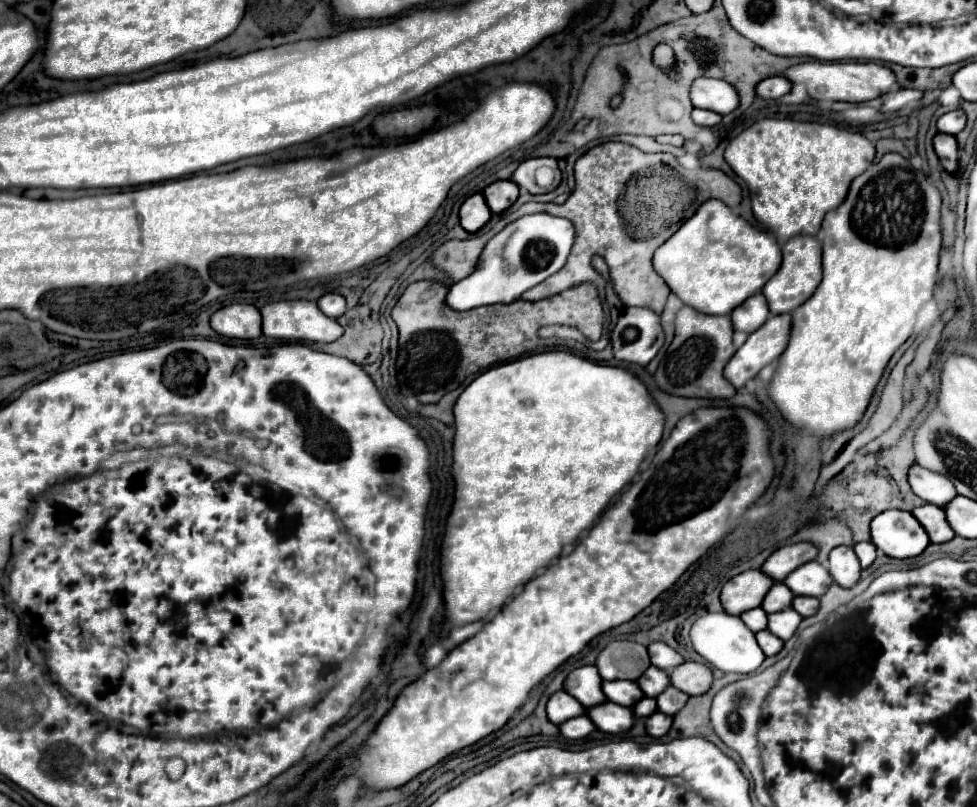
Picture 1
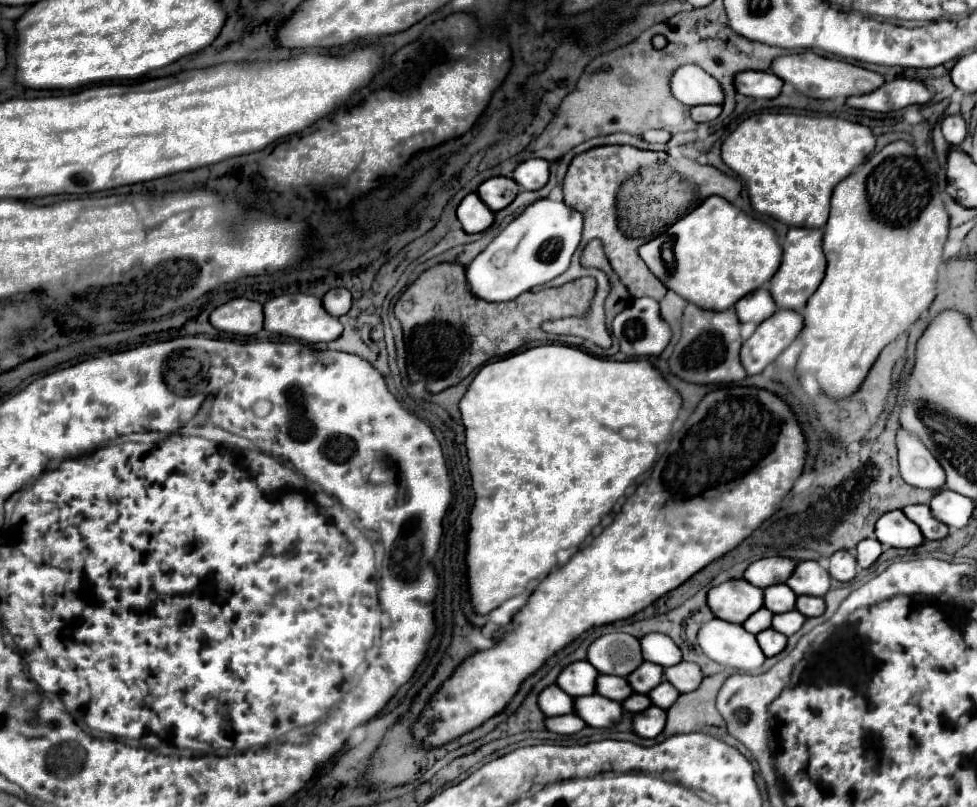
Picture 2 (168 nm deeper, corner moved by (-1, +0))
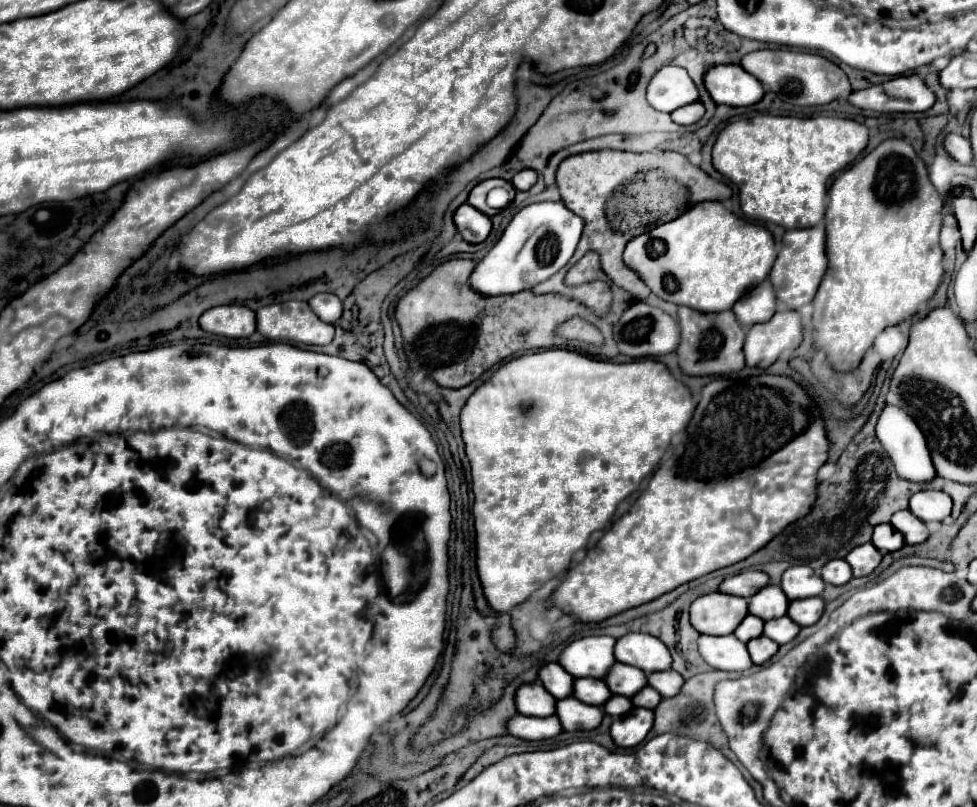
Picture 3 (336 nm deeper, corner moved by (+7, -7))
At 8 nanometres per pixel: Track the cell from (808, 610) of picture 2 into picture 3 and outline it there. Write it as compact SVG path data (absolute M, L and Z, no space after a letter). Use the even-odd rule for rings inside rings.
M823 597L799 599L799 601L791 601L791 603L789 603L787 615L789 615L795 623L799 623L801 627L807 627L807 625L813 625L813 623L819 621L819 617L823 615L823 607L825 607Z

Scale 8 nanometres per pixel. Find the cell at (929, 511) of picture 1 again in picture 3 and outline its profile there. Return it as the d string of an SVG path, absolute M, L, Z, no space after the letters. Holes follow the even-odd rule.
M909 509L897 511L897 513L891 517L891 525L905 537L905 543L907 543L907 545L923 543L923 541L927 541L927 537L929 537L927 525L925 525L921 519L917 519Z

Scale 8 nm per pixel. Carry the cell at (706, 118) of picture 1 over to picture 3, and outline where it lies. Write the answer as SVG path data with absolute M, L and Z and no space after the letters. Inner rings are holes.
M695 101L695 103L687 105L687 107L675 109L675 113L671 113L671 119L675 123L679 123L679 125L693 125L703 117L703 113L705 113L705 107L699 101Z

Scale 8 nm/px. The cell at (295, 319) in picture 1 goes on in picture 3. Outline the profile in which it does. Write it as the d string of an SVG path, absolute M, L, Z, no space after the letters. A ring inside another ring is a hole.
M285 301L257 309L257 331L269 341L293 341L303 345L327 345L335 333L333 325L323 323L305 301Z

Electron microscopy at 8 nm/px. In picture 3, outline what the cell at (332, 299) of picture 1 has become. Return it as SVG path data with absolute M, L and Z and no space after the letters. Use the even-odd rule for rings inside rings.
M321 293L309 299L311 309L319 315L319 319L323 319L325 323L337 323L339 315L343 313L343 303L337 295L331 293Z

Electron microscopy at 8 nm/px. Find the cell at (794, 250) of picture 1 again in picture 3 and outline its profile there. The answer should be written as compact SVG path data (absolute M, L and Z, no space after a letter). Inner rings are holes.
M819 223L811 229L791 229L783 235L783 247L777 255L777 261L769 273L769 281L777 291L779 305L783 309L801 309L805 303L815 299L823 273L827 269L825 253L825 225Z

